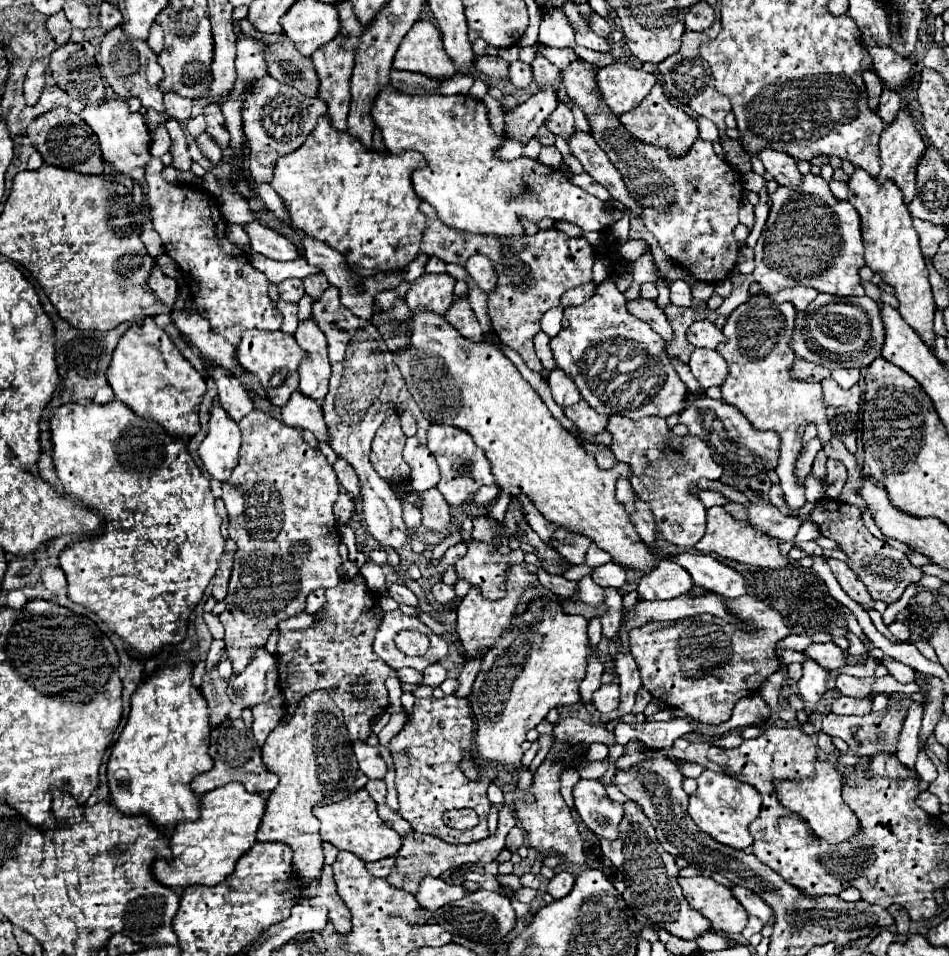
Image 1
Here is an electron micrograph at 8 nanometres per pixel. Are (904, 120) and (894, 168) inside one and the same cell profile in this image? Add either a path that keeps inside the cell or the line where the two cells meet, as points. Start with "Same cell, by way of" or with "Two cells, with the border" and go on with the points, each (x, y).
Same cell, by way of (895, 159)

